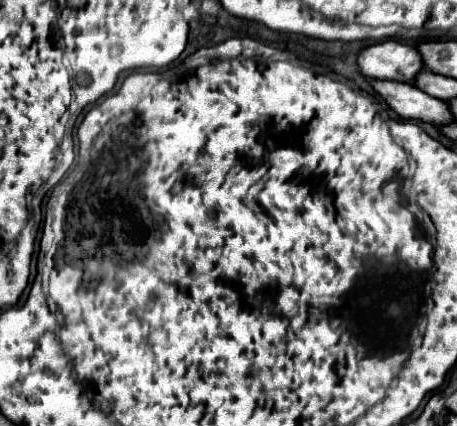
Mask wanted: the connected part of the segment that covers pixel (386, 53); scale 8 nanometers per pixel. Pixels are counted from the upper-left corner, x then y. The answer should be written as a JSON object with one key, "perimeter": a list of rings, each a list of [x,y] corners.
{"perimeter":[[[384,40],[360,52],[358,64],[362,74],[372,80],[392,80],[412,84],[424,70],[424,60],[414,46]]]}

